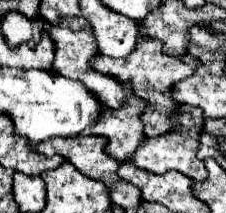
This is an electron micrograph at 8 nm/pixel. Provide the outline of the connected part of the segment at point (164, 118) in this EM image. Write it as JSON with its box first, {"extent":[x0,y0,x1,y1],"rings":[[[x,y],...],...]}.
{"extent":[91,37,199,137],"rings":[[[143,37],[143,41],[139,41],[135,53],[131,53],[131,57],[123,57],[123,59],[113,59],[113,57],[103,57],[103,55],[95,55],[91,59],[91,69],[103,73],[103,75],[111,75],[115,77],[119,83],[131,83],[133,95],[137,95],[139,99],[147,101],[147,109],[143,111],[143,133],[147,137],[157,137],[165,131],[169,131],[175,125],[175,115],[171,113],[177,103],[171,99],[171,87],[193,75],[195,67],[199,65],[199,61],[191,55],[183,55],[183,57],[169,57],[161,51],[161,41],[153,39],[153,37]]]}

